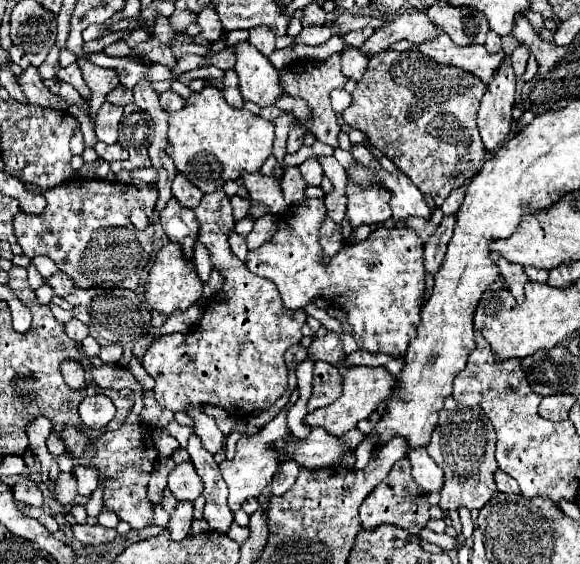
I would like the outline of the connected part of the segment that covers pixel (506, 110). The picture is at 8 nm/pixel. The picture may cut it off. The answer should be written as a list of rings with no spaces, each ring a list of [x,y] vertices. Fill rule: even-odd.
[[[506,57],[498,75],[494,75],[494,81],[488,85],[478,111],[478,129],[488,153],[492,153],[510,135],[510,111],[516,101],[514,87],[516,77],[514,71],[510,71],[510,57]]]

